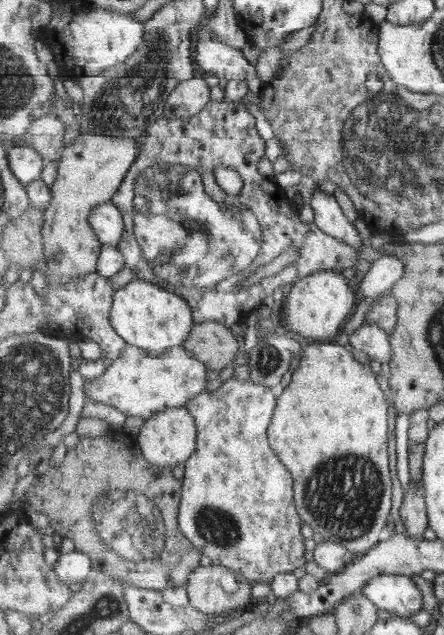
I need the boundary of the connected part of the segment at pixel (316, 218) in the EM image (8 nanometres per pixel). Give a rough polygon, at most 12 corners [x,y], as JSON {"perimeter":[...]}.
{"perimeter":[[319,188],[309,205],[313,223],[358,250],[358,227],[344,216],[333,195]]}

